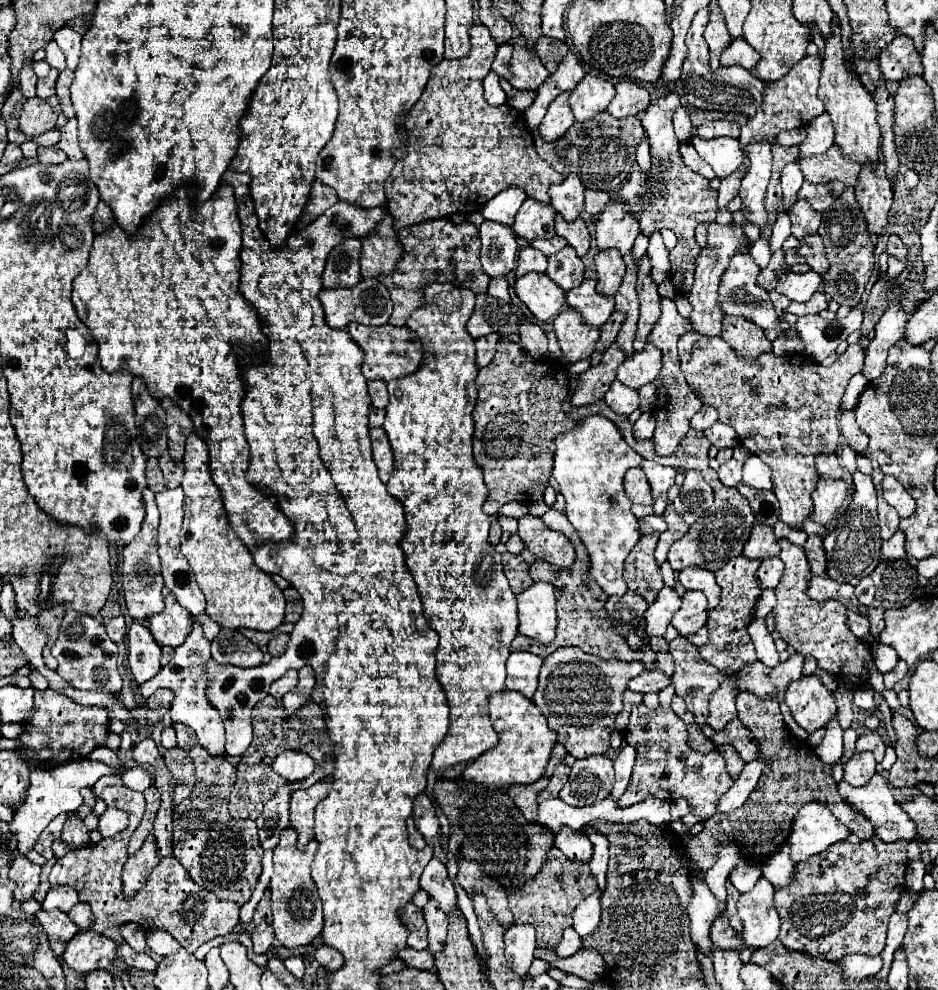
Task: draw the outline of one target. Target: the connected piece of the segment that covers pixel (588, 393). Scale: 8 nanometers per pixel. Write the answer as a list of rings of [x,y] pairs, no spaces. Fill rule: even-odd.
[[[613,343],[605,351],[599,365],[593,365],[585,373],[581,373],[579,385],[577,385],[577,389],[575,389],[573,397],[571,397],[571,403],[575,407],[581,407],[581,405],[589,405],[589,403],[595,403],[595,401],[603,399],[603,395],[607,393],[607,389],[615,381],[617,367],[623,361],[625,361],[623,349],[617,343]]]

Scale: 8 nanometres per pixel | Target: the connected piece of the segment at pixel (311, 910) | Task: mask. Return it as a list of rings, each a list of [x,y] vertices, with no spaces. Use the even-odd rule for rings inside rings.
[[[287,827],[279,835],[279,843],[273,851],[275,873],[271,877],[271,911],[273,911],[273,929],[279,945],[287,949],[297,949],[303,945],[313,943],[313,939],[323,929],[323,915],[321,915],[321,899],[317,887],[311,877],[311,863],[315,857],[315,849],[307,847],[299,851],[295,847],[295,829]]]

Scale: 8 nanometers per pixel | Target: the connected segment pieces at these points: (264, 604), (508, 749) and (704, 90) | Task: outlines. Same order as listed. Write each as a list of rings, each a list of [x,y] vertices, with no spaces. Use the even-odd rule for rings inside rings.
[[[195,433],[187,437],[183,465],[185,475],[181,487],[185,493],[185,519],[181,529],[181,553],[195,571],[197,583],[207,599],[207,615],[221,627],[249,627],[257,631],[277,629],[285,617],[283,591],[273,583],[271,575],[263,573],[253,563],[251,551],[231,529],[221,503],[221,493],[211,479],[207,443]]]
[[[501,691],[489,697],[489,717],[491,725],[499,735],[499,743],[489,749],[487,753],[479,755],[461,775],[463,781],[483,783],[491,787],[505,787],[505,785],[529,785],[543,777],[551,747],[555,745],[555,731],[549,729],[547,719],[535,707],[533,701],[515,693],[515,691]]]
[[[707,9],[699,11],[699,15],[695,15],[689,31],[687,31],[687,57],[683,61],[683,73],[681,73],[681,85],[685,91],[685,101],[689,105],[695,105],[699,109],[713,109],[713,111],[723,111],[723,113],[739,113],[739,115],[747,115],[753,117],[755,111],[761,107],[763,99],[763,81],[753,77],[751,71],[743,69],[743,67],[719,67],[719,69],[711,69],[709,67],[709,47],[701,35],[701,31],[705,31],[707,25]]]

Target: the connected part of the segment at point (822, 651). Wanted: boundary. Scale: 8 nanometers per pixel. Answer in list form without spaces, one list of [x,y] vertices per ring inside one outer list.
[[[787,539],[779,541],[781,553],[779,557],[785,563],[783,577],[775,589],[777,593],[777,605],[775,605],[775,621],[777,631],[783,635],[783,641],[791,647],[795,647],[797,653],[809,653],[817,659],[819,667],[837,675],[837,677],[851,677],[857,685],[867,685],[869,673],[875,669],[873,657],[871,657],[871,645],[857,639],[851,629],[847,627],[847,609],[839,601],[825,601],[817,603],[809,599],[807,595],[807,581],[811,577],[809,563],[805,557],[803,547],[789,543]]]

